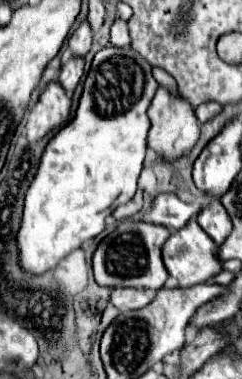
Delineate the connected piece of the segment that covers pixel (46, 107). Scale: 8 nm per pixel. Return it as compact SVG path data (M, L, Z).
M52 81L42 91L38 103L32 107L26 125L26 139L30 143L38 143L50 131L60 129L70 119L70 99L66 91L62 91L60 83Z

